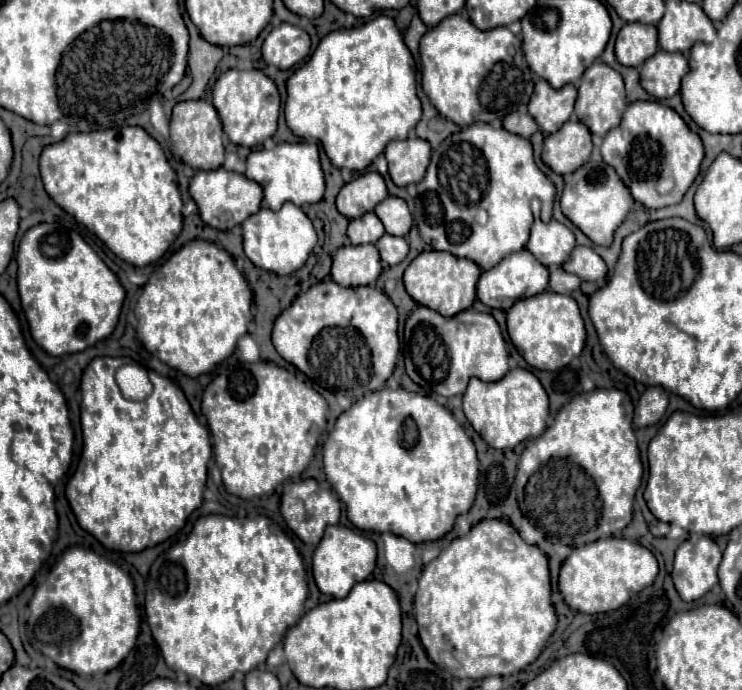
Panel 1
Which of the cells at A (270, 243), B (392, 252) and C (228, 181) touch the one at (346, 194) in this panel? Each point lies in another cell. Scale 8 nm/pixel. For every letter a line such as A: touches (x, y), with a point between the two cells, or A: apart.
A: apart
B: apart
C: apart

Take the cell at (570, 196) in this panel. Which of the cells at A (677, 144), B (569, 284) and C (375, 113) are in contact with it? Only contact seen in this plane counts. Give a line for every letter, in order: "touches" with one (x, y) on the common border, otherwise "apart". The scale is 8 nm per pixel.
A: touches (618, 176)
B: apart
C: apart

